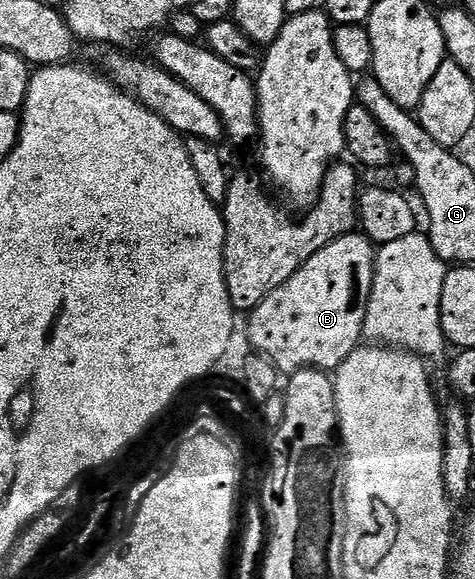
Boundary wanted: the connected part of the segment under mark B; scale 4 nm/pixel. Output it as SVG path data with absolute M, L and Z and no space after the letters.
M358 231L329 242L325 250L317 250L285 286L277 286L246 317L252 349L283 374L303 368L339 369L364 339L363 323L375 277L376 251L376 245Z

